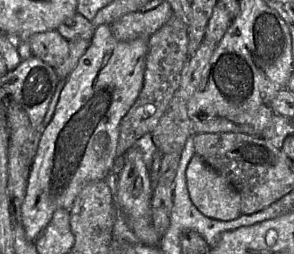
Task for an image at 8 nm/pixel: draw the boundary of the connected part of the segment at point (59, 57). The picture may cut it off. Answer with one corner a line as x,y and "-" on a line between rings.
57,30
32,34
27,42
31,52
53,68
60,67
69,56
68,41

